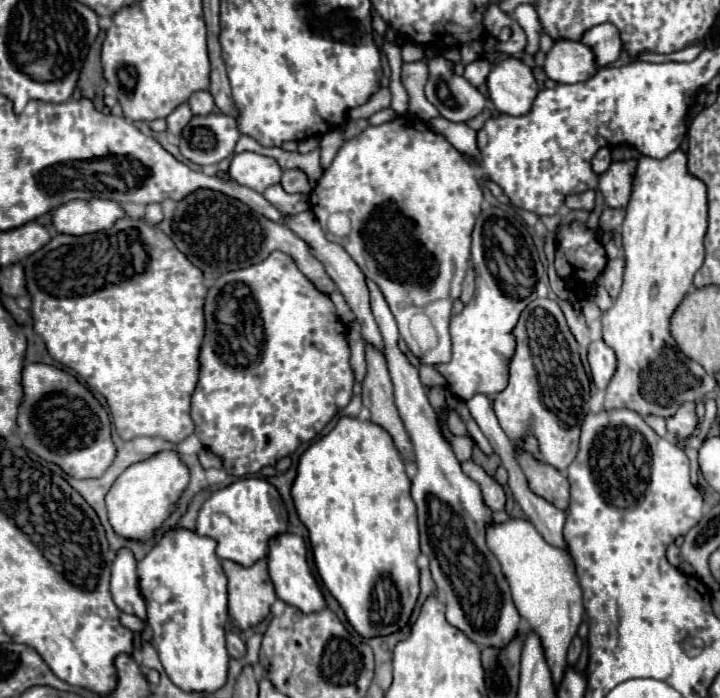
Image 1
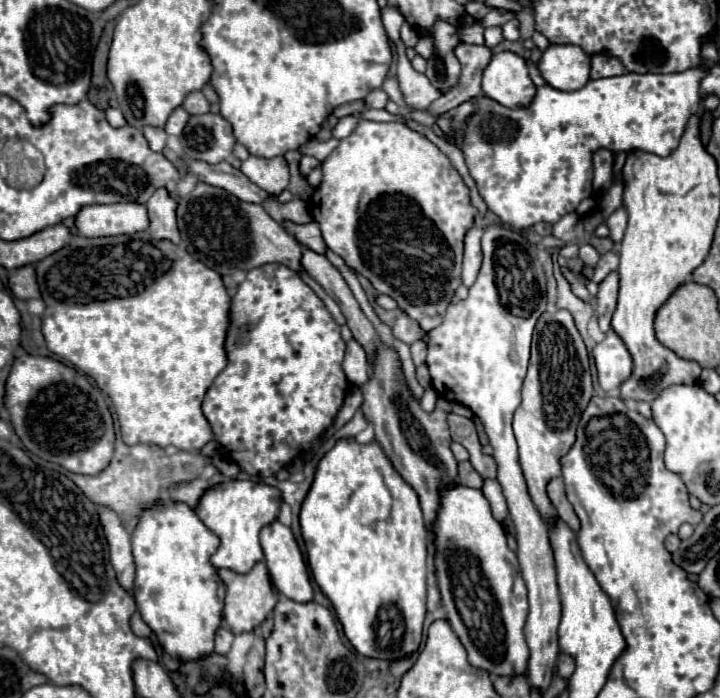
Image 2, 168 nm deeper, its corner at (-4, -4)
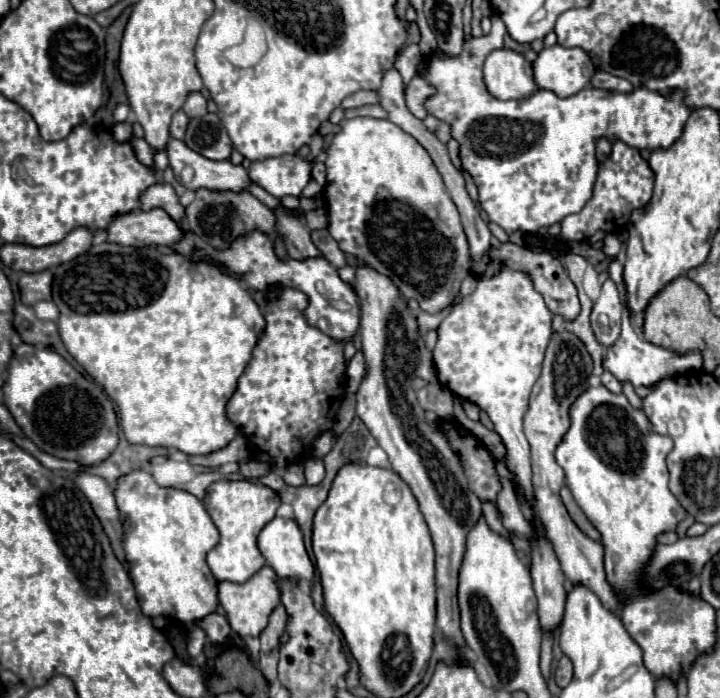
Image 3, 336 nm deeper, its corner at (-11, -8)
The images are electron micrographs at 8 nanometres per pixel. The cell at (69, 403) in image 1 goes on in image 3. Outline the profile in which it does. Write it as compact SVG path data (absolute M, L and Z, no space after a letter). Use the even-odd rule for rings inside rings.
M20 343L12 353L8 379L2 389L4 405L26 437L42 451L92 467L102 463L116 449L118 419L110 397L54 349Z

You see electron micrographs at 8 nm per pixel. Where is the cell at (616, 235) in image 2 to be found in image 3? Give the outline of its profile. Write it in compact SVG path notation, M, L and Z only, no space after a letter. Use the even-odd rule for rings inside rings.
M618 259L610 265L608 275L618 287L618 293L620 293L620 299L622 299L622 305L624 305L624 313L622 313L622 333L620 333L618 341L608 349L608 355L604 359L604 369L610 371L612 375L616 375L618 381L630 381L634 387L640 387L640 385L650 387L658 379L702 369L702 353L700 351L688 351L688 353L680 355L680 353L674 353L670 349L664 349L664 347L658 347L658 345L652 345L652 343L644 341L642 335L636 333L636 329L632 325L632 319L630 319L632 313L626 307L626 287L624 287L624 279L622 279L622 263Z

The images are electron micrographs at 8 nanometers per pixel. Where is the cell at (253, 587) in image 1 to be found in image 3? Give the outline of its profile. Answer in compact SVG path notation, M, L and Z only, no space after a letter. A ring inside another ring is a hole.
M264 565L252 579L246 583L218 583L218 599L226 611L226 618L234 633L238 633L242 639L246 637L258 637L262 629L268 623L268 617L272 609L280 603L280 589L278 589L278 577L272 571L272 567Z

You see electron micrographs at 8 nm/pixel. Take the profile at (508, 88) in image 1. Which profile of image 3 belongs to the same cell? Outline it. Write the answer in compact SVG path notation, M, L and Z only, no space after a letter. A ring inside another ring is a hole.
M496 49L486 57L484 83L498 99L524 99L538 89L532 65L512 49Z

